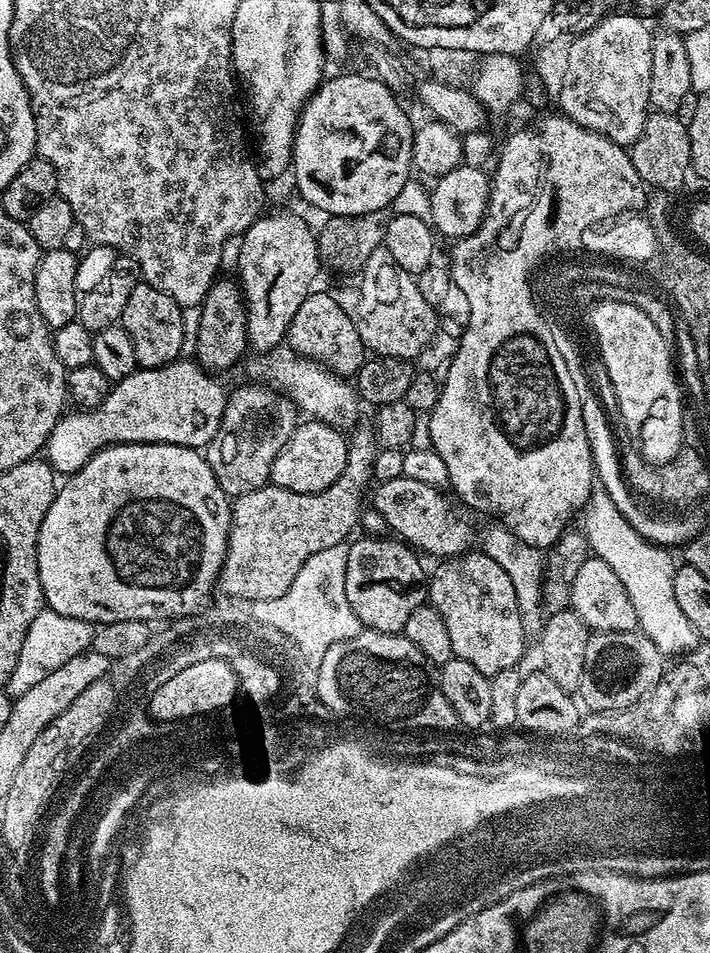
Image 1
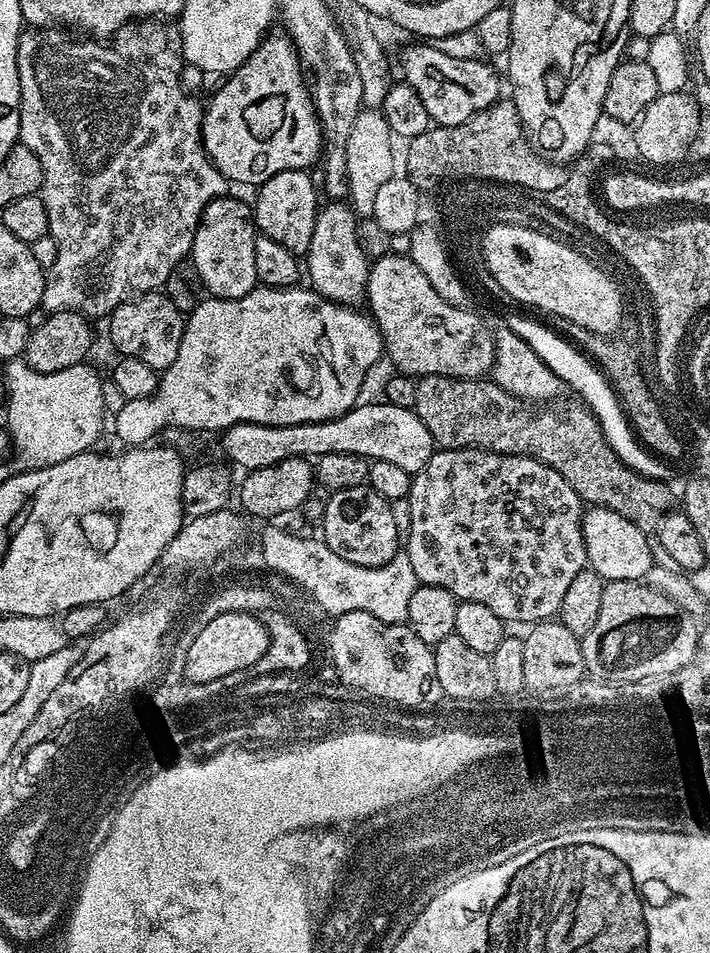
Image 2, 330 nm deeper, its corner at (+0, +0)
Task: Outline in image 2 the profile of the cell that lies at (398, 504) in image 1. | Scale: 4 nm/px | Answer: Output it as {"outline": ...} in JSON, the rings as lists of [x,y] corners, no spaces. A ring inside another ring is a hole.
{"outline":[[[445,448],[432,453],[430,462],[420,472],[415,473],[410,486],[410,494],[406,501],[408,507],[408,528],[406,524],[406,551],[410,558],[410,566],[414,566],[414,574],[420,584],[442,586],[456,596],[457,601],[469,600],[482,602],[498,614],[506,622],[512,620],[516,624],[531,626],[545,620],[551,620],[562,606],[562,598],[576,575],[588,564],[586,542],[582,538],[582,522],[585,509],[582,507],[580,495],[550,466],[532,456],[503,456],[501,452],[489,452],[482,448]]]}

